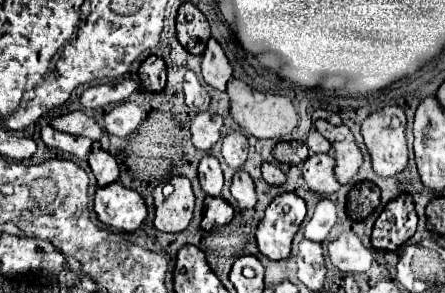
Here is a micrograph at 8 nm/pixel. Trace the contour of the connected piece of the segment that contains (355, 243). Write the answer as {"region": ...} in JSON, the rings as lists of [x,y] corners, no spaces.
{"region":[[[344,231],[344,234],[328,244],[328,254],[332,264],[346,272],[346,274],[358,274],[366,272],[372,266],[372,254],[356,234]]]}

